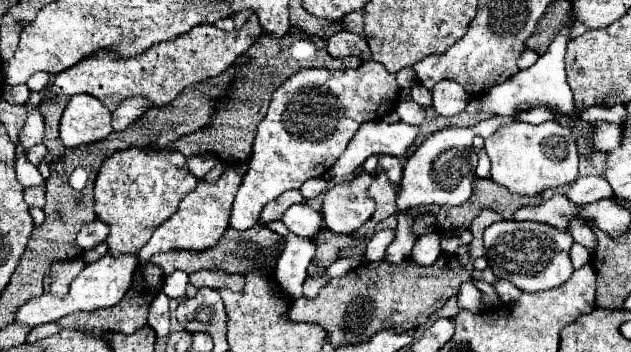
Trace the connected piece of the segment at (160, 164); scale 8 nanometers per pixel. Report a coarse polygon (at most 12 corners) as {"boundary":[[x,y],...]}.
{"boundary":[[177,151],[105,159],[95,213],[109,255],[137,255],[197,177]]}

